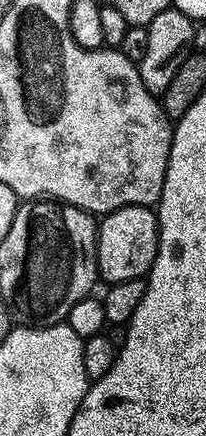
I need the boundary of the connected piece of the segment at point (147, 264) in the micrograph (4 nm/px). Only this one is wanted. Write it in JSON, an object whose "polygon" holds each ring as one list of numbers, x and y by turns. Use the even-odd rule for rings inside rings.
{"polygon":[[128,205,104,214,97,227,97,272,102,282,114,285,142,279,155,263,159,227,157,214,147,205]]}

